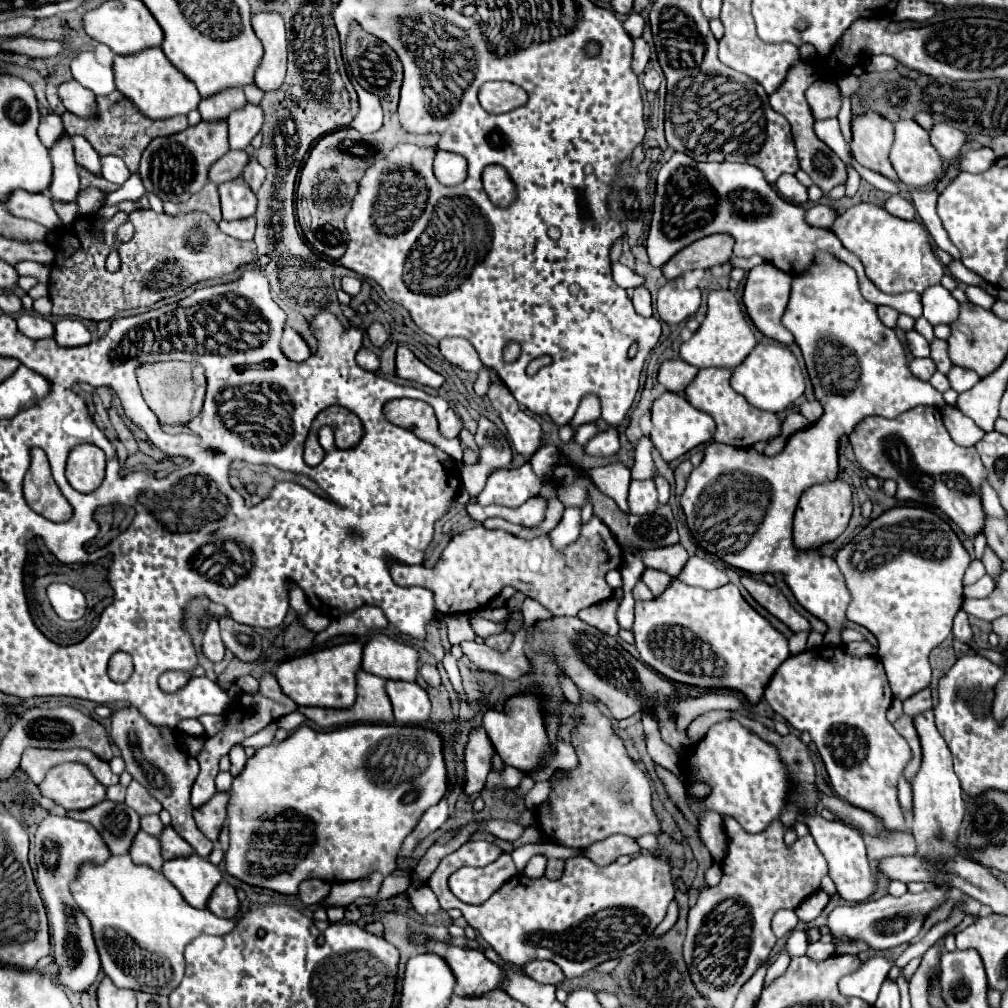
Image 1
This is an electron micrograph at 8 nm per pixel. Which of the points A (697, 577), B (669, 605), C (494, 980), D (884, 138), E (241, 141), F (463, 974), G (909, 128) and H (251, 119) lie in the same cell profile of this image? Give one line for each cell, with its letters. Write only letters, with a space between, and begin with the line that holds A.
A
B
C F
D
E H
G

